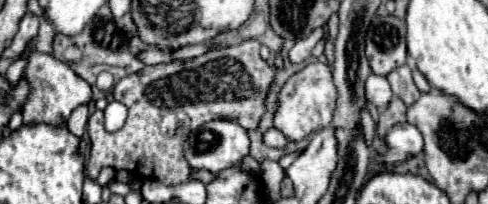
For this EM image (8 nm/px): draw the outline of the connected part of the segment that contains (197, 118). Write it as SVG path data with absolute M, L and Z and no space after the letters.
M244 40L234 46L210 50L184 62L144 66L140 72L124 76L112 88L112 96L126 104L126 124L116 132L108 132L104 130L104 118L96 116L96 112L88 120L88 136L92 142L86 164L88 176L96 180L100 170L110 166L114 170L124 168L132 176L156 178L168 186L190 182L192 168L182 154L182 144L190 132L210 120L232 120L246 130L258 128L272 78L274 68L260 58L258 40Z

